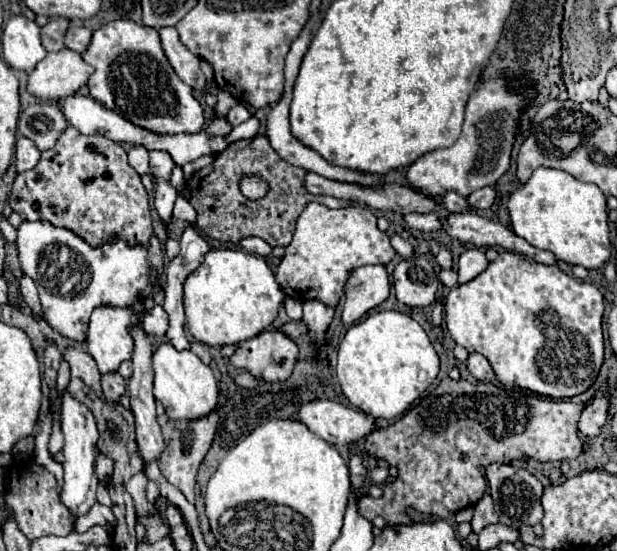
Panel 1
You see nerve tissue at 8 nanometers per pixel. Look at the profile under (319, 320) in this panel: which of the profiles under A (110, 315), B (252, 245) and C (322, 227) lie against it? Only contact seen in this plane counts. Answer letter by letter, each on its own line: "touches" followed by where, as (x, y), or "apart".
A: apart
B: apart
C: touches (321, 301)

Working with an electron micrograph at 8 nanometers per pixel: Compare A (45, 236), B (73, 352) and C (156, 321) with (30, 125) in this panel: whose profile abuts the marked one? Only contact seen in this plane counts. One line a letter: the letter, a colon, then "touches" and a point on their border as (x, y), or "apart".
A: apart
B: apart
C: apart

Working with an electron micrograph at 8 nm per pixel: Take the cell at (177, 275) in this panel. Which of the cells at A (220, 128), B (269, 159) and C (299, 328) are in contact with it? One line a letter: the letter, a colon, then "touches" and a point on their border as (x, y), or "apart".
A: apart
B: touches (199, 232)
C: apart

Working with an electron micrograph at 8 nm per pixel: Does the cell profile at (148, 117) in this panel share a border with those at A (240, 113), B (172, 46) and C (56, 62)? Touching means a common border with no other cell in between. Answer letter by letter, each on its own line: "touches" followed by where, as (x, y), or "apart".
A: apart
B: touches (169, 63)
C: touches (90, 66)

